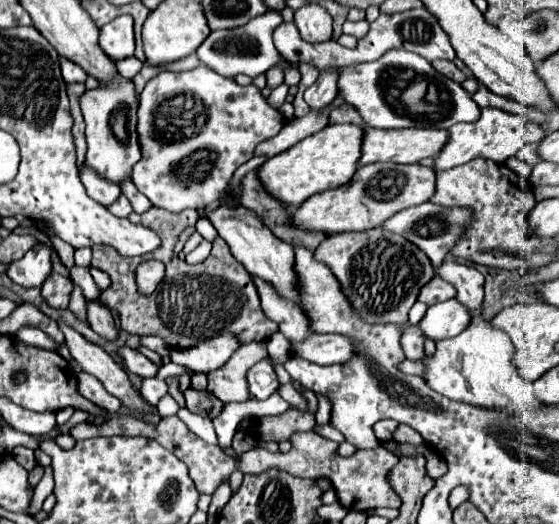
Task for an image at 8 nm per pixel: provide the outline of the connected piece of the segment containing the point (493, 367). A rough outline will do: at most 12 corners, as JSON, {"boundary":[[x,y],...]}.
{"boundary":[[441,275],[469,307],[457,337],[437,341],[427,385],[453,401],[511,415],[539,409],[511,365],[511,339],[483,319],[483,275]]}

